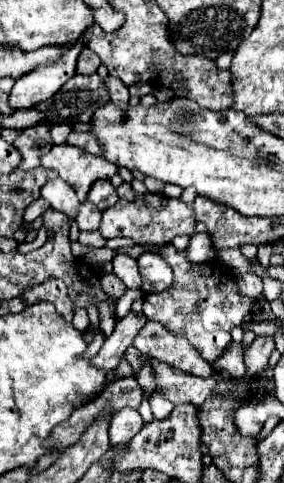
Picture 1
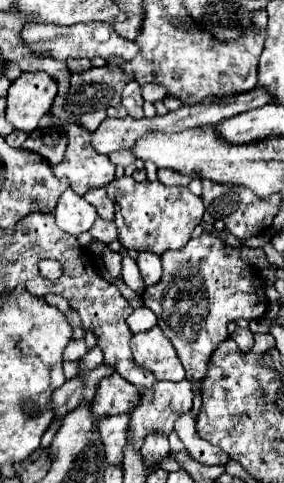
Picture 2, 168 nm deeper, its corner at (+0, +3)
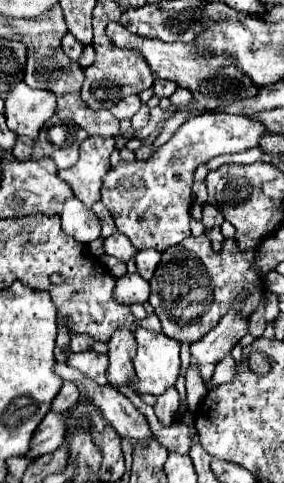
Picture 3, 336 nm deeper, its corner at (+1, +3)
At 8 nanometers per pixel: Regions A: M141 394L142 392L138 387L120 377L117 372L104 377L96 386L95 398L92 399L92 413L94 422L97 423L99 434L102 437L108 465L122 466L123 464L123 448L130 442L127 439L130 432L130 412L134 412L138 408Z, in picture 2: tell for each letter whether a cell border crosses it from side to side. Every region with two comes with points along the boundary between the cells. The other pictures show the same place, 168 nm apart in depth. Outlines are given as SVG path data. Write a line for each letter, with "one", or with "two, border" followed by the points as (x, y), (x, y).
A: two, border (129, 414), (125, 412), (105, 415), (101, 416), (97, 422)

